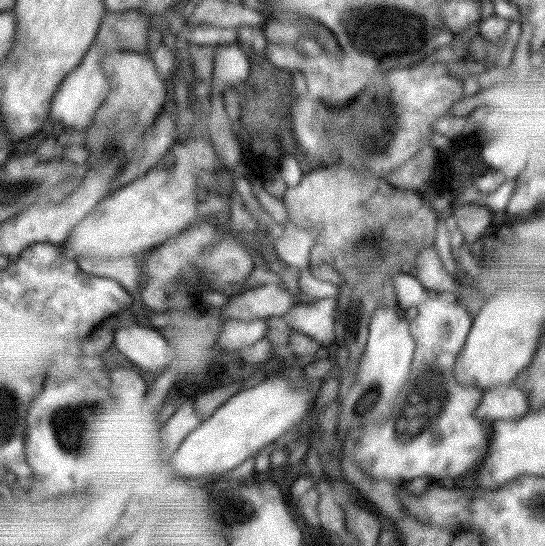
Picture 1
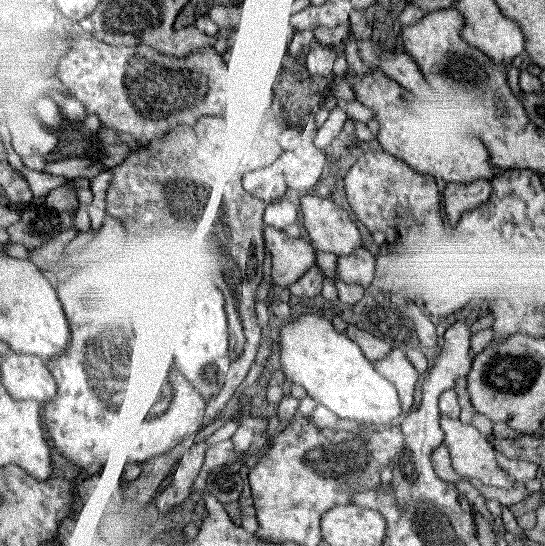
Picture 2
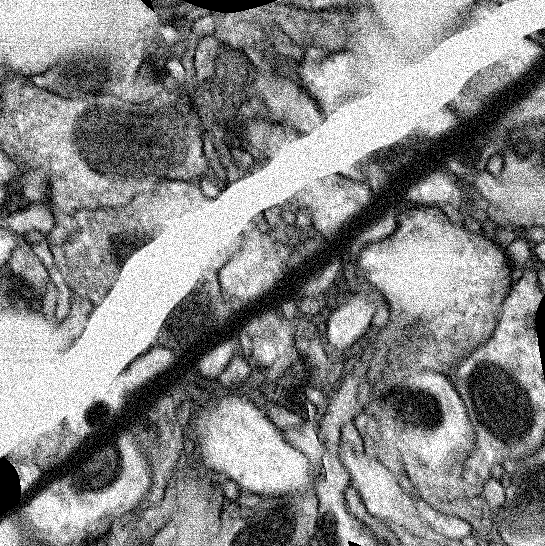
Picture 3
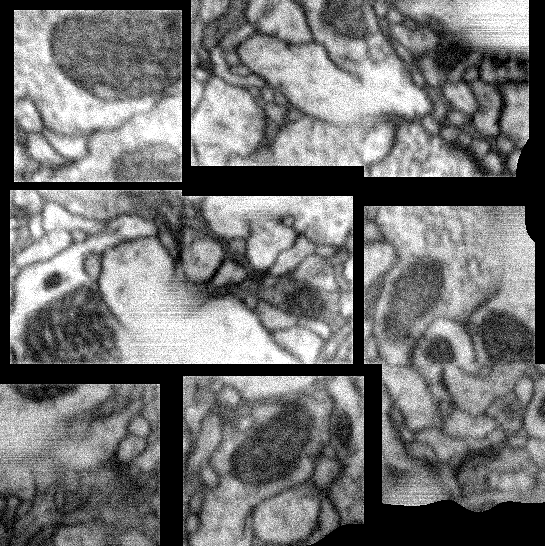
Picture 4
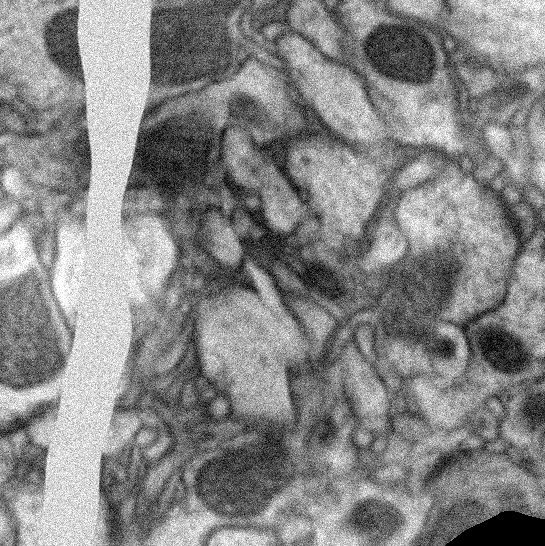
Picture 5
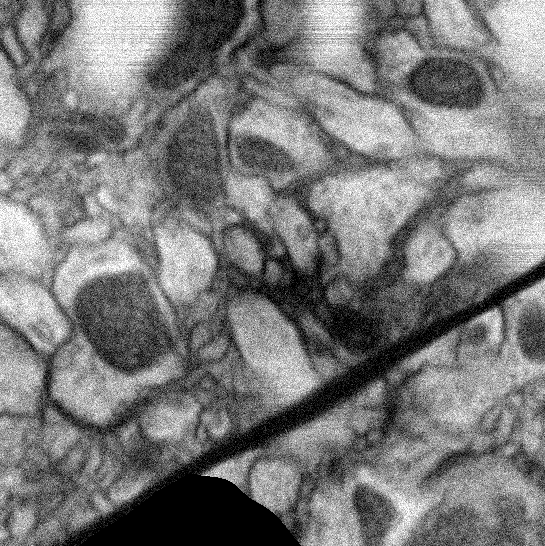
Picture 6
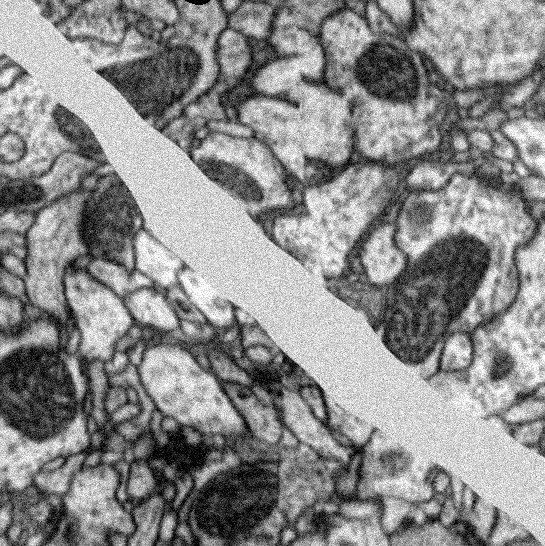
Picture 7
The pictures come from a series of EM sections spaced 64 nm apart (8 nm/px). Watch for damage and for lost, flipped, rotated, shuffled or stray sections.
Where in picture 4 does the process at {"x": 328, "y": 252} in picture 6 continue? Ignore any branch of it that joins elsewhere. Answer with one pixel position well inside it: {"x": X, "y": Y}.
{"x": 293, "y": 258}

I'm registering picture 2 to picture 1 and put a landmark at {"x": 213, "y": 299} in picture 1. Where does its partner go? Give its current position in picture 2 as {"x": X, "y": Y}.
{"x": 385, "y": 235}

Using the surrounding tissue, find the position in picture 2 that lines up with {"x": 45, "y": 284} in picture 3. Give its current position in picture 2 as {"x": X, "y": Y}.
{"x": 76, "y": 214}

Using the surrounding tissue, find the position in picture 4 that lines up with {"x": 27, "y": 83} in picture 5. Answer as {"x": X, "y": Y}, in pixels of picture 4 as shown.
{"x": 43, "y": 102}

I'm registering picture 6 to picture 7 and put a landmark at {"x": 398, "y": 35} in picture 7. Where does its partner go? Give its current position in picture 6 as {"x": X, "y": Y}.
{"x": 454, "y": 48}

